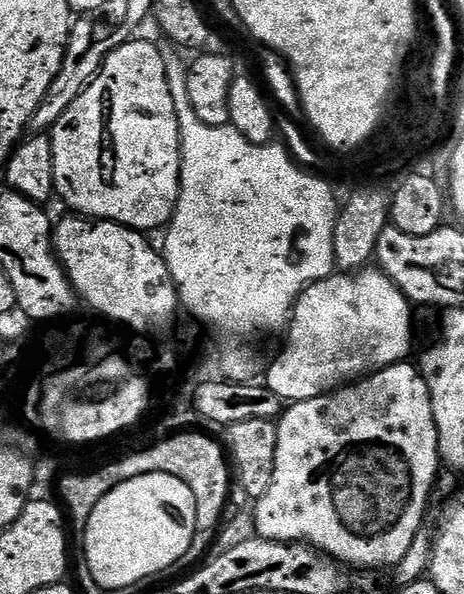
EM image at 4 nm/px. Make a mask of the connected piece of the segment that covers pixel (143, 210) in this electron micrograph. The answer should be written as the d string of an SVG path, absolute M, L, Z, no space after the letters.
M130 38L119 45L101 67L101 73L94 78L83 94L67 106L65 113L53 123L51 139L53 141L53 153L55 154L55 192L66 204L66 209L72 210L78 216L95 220L110 220L116 224L122 224L128 228L136 228L138 232L152 233L152 228L164 229L177 212L177 203L181 193L181 131L179 130L179 118L175 110L175 102L171 98L171 90L167 86L167 74L165 63L161 57L162 49L156 48L149 40L136 40Z

